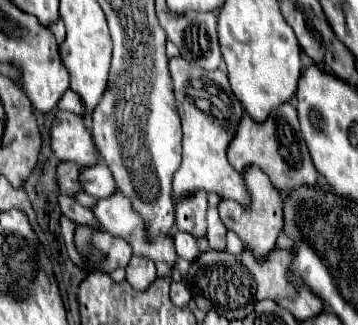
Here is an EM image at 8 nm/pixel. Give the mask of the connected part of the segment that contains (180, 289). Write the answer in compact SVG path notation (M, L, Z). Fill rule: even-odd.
M173 282L171 284L171 300L173 300L175 306L187 306L189 298L191 298L191 292L183 282Z

